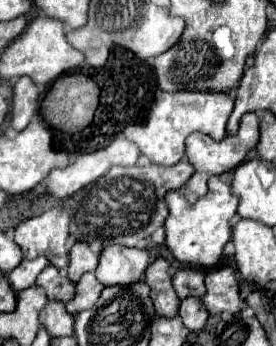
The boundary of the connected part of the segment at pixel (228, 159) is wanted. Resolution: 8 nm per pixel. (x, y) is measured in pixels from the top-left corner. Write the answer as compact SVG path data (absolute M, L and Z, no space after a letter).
M249 112L241 118L241 128L235 136L225 136L221 142L215 142L213 138L209 138L207 134L203 132L193 132L189 138L187 138L187 158L189 162L195 166L195 174L193 174L193 182L189 180L189 184L183 188L185 192L185 198L193 204L197 202L201 196L207 194L207 180L211 176L217 176L217 174L223 174L223 172L231 172L235 170L247 156L247 152L251 152L257 144L259 144L259 114L255 112Z

